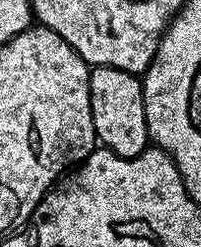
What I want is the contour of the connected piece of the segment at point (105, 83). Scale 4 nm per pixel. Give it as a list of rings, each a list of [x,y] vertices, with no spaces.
[[[96,65],[91,69],[89,95],[95,136],[102,148],[113,151],[118,157],[136,157],[148,149],[143,83],[136,74],[117,67]]]

